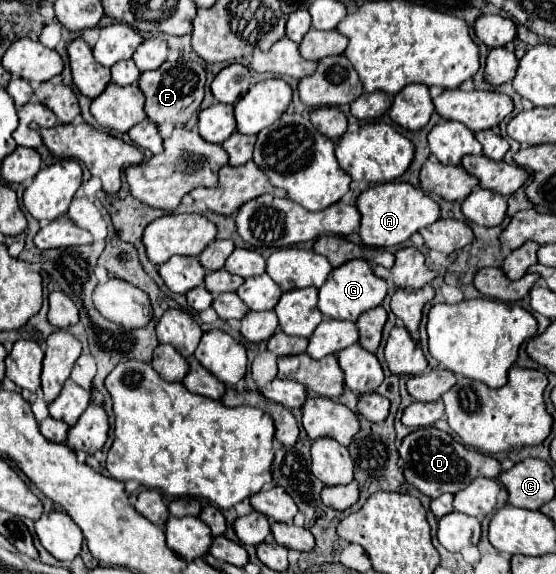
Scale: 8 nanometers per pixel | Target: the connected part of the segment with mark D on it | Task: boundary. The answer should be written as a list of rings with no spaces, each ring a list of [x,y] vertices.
[[[436,427],[418,429],[406,435],[400,445],[400,457],[404,461],[402,471],[406,481],[432,499],[436,499],[442,493],[458,493],[476,477],[496,477],[502,471],[500,463],[494,457],[454,441],[448,433]]]

